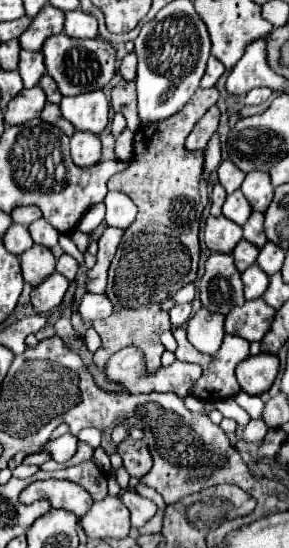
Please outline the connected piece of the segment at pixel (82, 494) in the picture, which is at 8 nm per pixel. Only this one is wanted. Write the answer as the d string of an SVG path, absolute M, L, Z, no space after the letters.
M57 479L29 483L29 487L25 487L21 491L19 499L23 505L29 505L39 499L47 499L51 503L51 507L67 509L67 511L75 513L77 517L85 515L93 505L91 495L83 487L77 487L69 481L57 481Z

